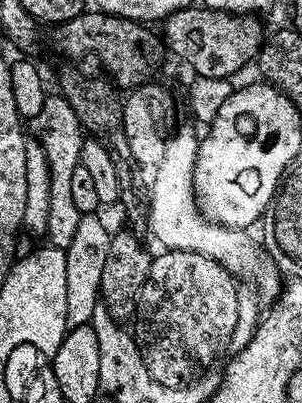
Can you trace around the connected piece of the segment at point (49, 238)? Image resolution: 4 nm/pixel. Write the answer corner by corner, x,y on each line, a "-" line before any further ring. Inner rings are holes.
61,95
47,96
46,102
32,121
33,136
44,147
50,164
50,210
48,211
48,227
44,234
45,240
57,249
67,249
75,238
77,224
83,214
76,209
71,196
71,180
76,167
82,160
82,143
84,130
76,119
76,111

